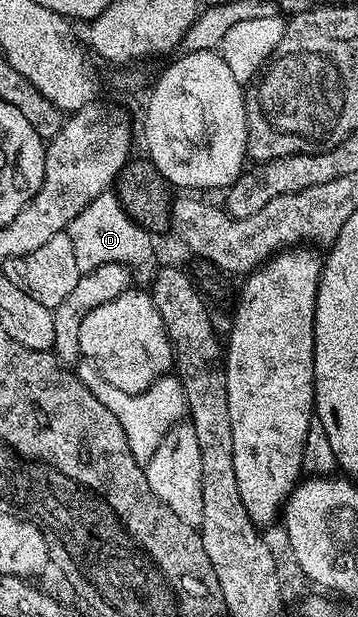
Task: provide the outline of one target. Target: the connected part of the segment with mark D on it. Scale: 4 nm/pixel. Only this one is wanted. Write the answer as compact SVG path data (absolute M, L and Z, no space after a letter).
M114 192L97 195L77 219L73 219L70 230L71 242L77 251L77 267L80 273L88 273L105 263L121 263L131 270L134 280L147 287L155 275L155 245L152 234L141 228L123 209Z

